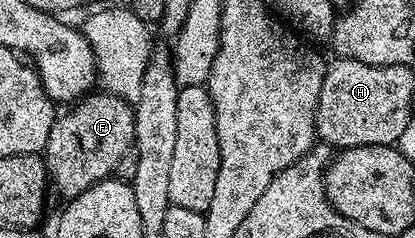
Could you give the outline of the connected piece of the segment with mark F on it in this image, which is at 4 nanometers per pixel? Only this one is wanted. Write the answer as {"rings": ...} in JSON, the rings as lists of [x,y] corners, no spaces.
{"rings":[[[92,92],[67,110],[70,111],[54,123],[44,161],[53,185],[55,182],[63,199],[69,200],[80,196],[89,186],[111,177],[120,158],[133,147],[134,107],[114,94]]]}

